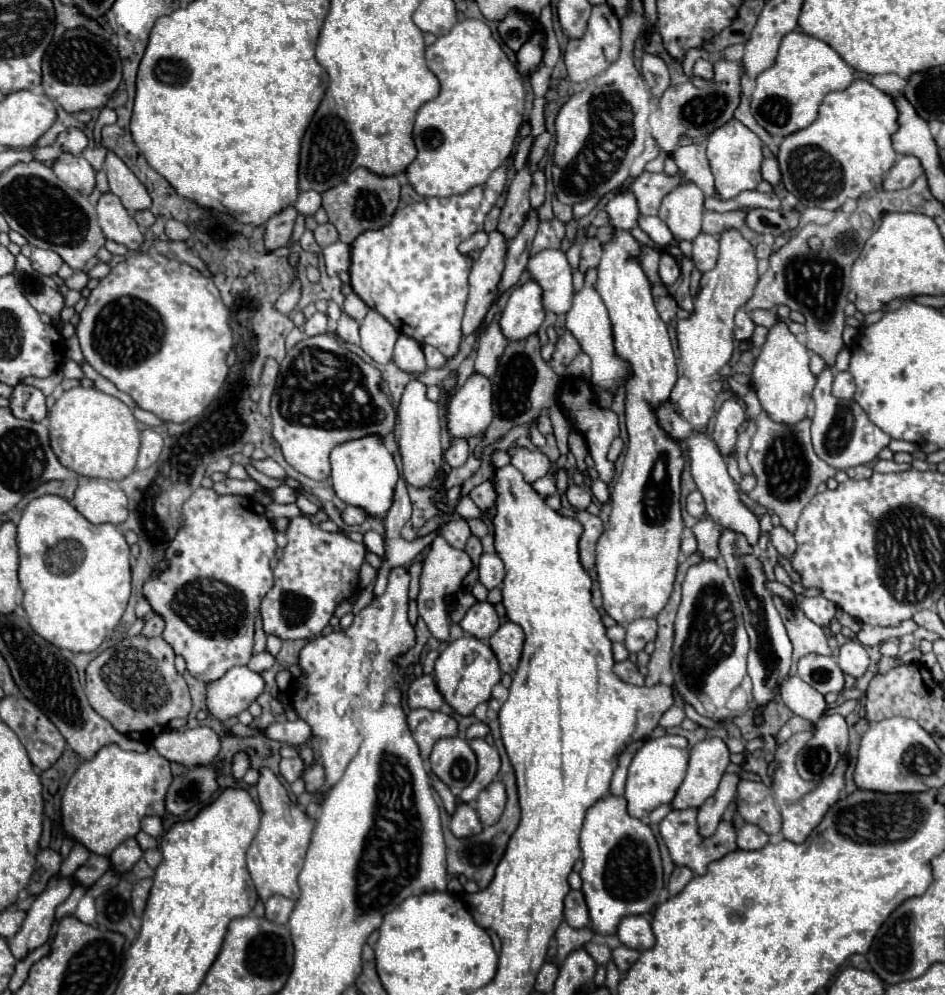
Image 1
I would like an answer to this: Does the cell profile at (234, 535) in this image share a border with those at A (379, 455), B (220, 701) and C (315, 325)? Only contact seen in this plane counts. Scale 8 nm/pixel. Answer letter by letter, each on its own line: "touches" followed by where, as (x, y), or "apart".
A: apart
B: touches (226, 672)
C: apart

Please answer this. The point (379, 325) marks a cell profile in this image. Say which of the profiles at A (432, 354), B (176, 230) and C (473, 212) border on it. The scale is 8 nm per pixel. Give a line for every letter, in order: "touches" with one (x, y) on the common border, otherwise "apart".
A: apart
B: apart
C: touches (386, 319)

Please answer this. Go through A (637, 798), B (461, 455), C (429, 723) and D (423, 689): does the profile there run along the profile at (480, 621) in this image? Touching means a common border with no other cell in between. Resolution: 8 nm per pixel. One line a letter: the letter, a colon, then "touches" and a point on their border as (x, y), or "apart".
A: apart
B: apart
C: apart
D: apart

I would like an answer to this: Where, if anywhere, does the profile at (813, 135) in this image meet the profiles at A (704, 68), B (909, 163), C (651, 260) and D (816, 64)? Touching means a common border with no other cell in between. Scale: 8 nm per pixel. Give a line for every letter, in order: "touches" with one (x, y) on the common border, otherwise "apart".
A: apart
B: touches (894, 163)
C: apart
D: touches (819, 108)

